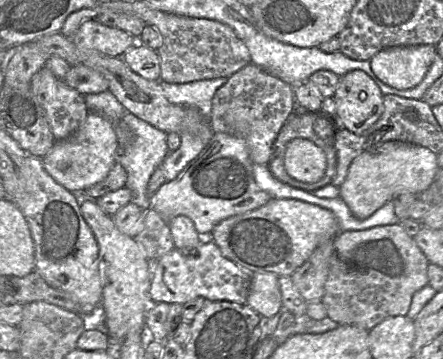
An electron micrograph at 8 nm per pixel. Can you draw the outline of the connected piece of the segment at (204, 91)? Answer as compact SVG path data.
M215 78L193 81L189 83L168 83L160 81L166 98L177 105L195 107L209 121L212 110L212 99L216 91L222 87L228 78Z

